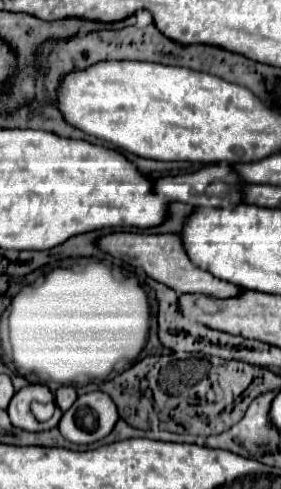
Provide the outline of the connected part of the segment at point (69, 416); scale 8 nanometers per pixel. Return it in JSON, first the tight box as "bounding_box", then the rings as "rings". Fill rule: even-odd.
{"bounding_box":[58,393,118,445],"rings":[[[86,393],[80,395],[74,405],[62,415],[58,429],[60,433],[76,443],[76,445],[90,445],[110,435],[118,421],[118,411],[114,401],[102,393]]]}

